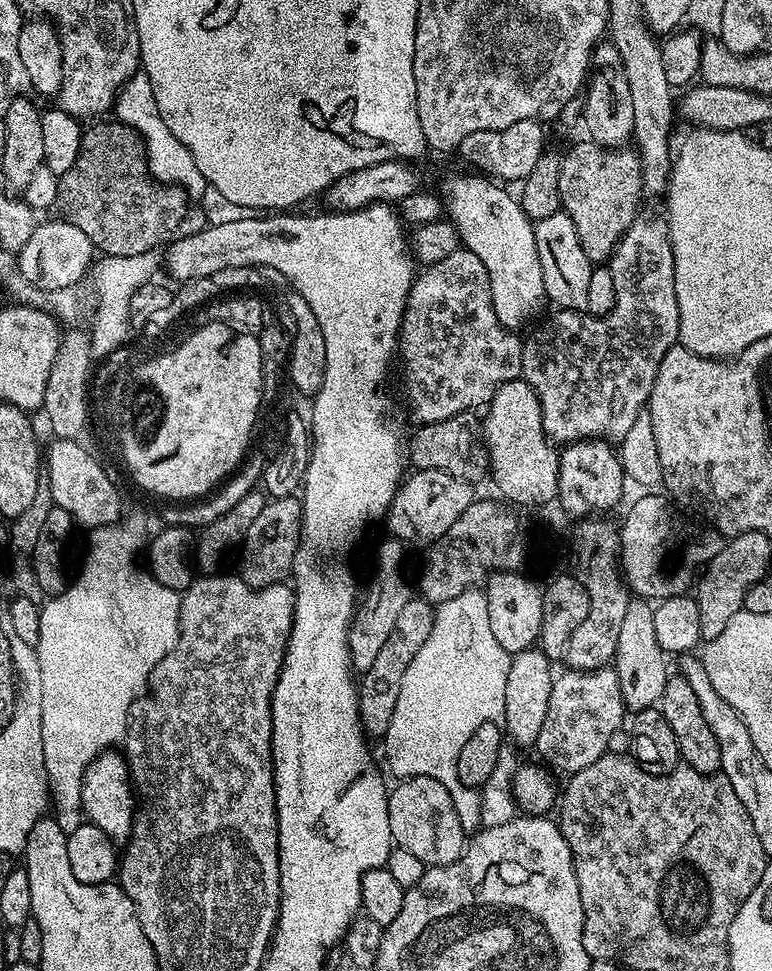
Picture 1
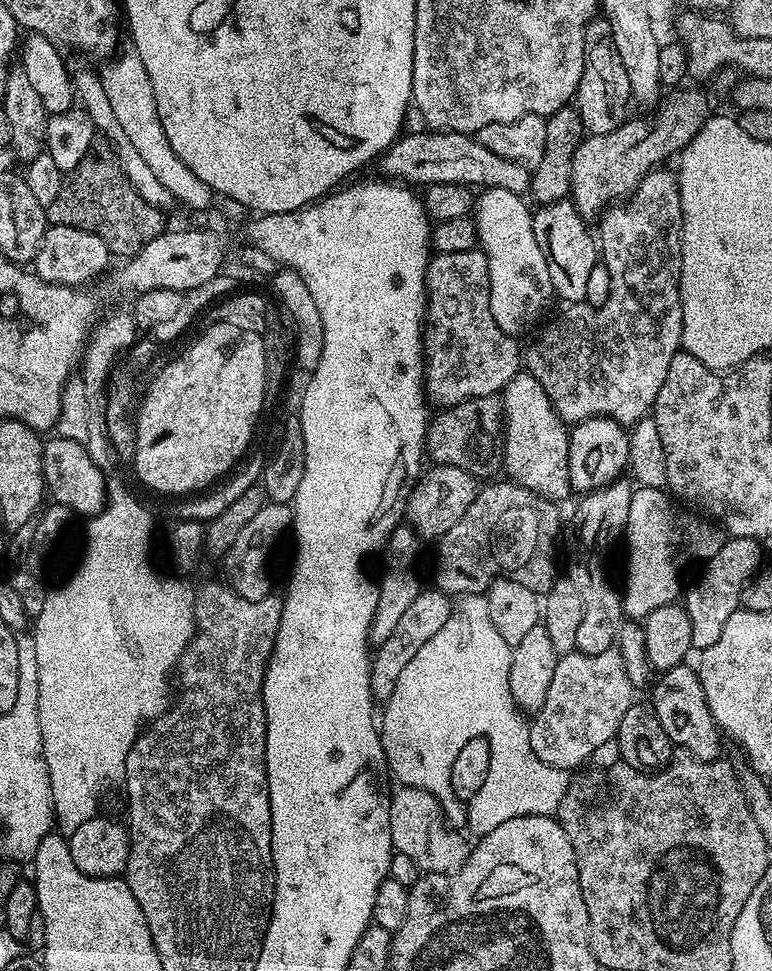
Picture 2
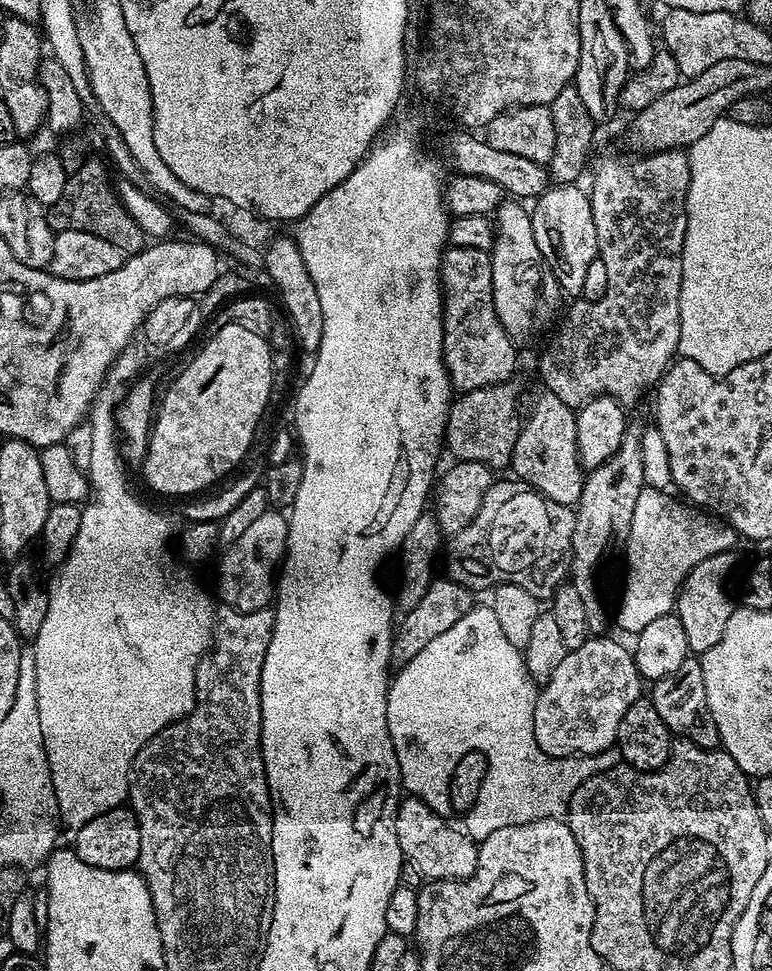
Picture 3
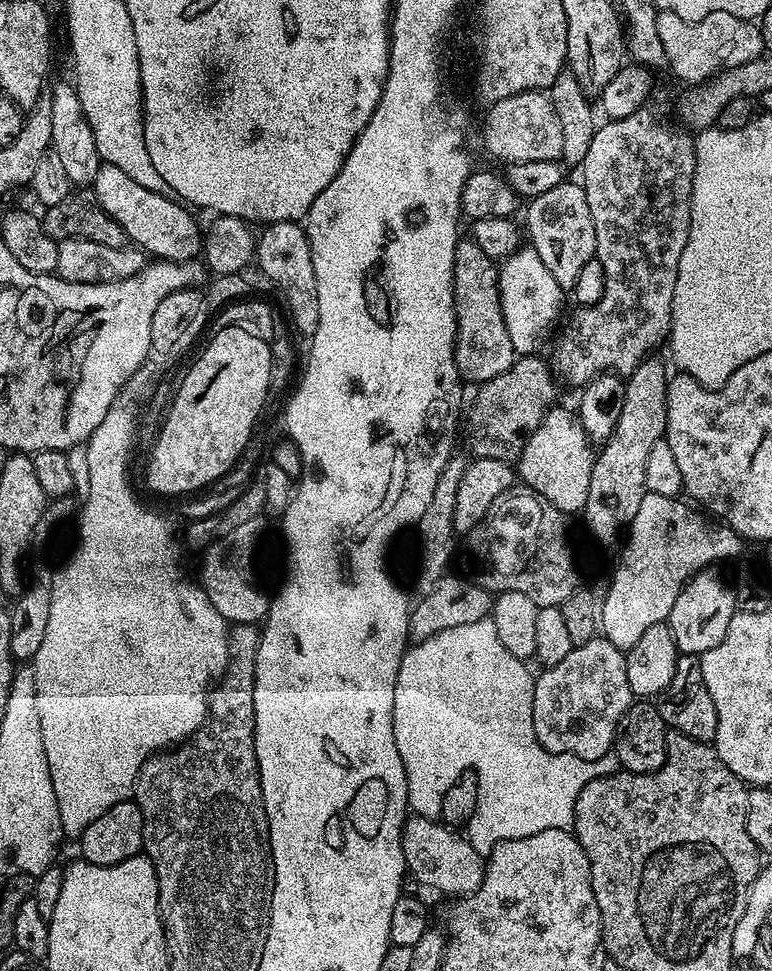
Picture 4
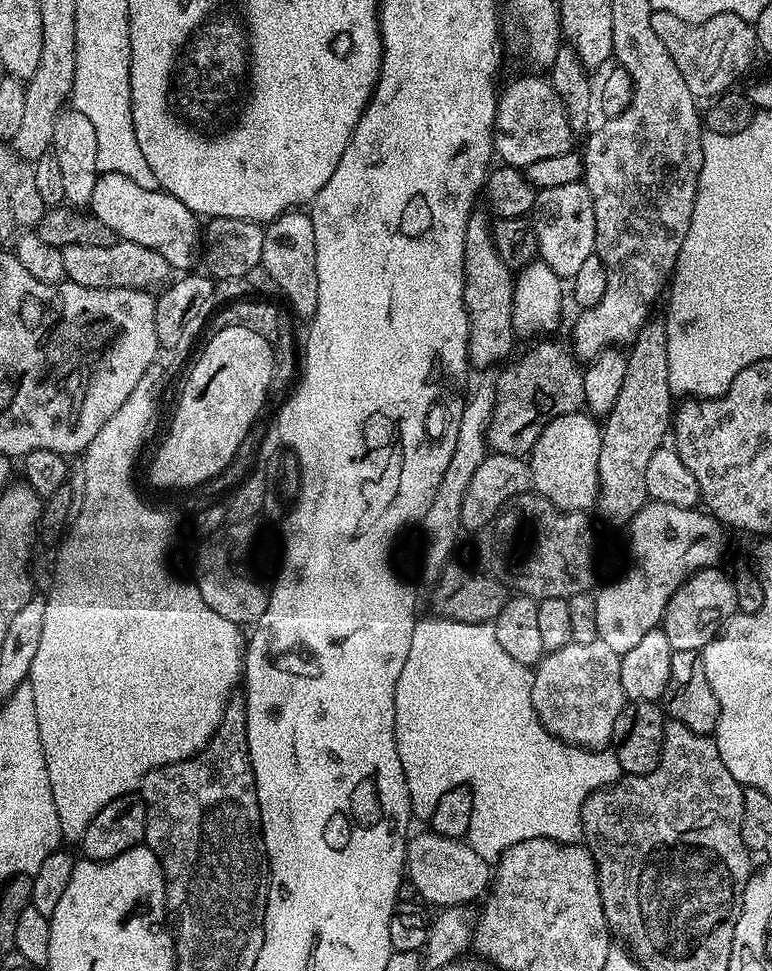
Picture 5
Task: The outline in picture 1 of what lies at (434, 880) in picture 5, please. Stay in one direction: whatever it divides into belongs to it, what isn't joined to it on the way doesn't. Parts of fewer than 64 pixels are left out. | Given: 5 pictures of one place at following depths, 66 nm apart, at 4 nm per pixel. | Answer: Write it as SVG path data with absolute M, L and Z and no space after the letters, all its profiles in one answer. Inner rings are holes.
M409 776L397 784L400 785L393 787L386 797L389 802L389 835L395 847L410 850L410 854L422 858L426 866L453 864L464 853L466 833L446 786L429 776Z

